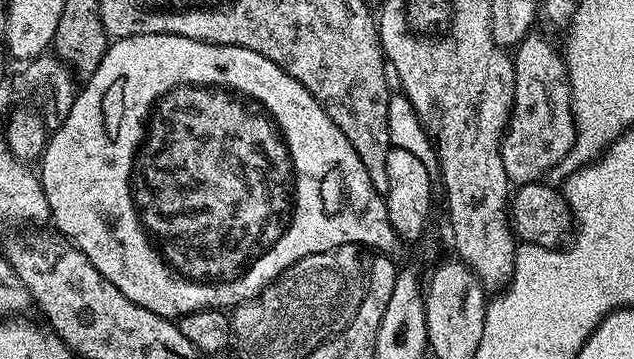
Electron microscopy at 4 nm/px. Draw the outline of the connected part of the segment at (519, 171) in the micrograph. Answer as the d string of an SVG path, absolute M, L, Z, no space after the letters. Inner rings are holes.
M537 104L531 110L527 108L527 114L521 118L521 116L515 116L515 109L513 108L509 115L509 124L505 127L501 138L503 170L507 170L509 181L520 186L548 177L545 175L548 172L552 173L559 161L571 150L576 133L573 112L567 112L567 116L559 112L555 116L549 110L545 112L543 104ZM529 112L531 112L531 118L529 118Z

